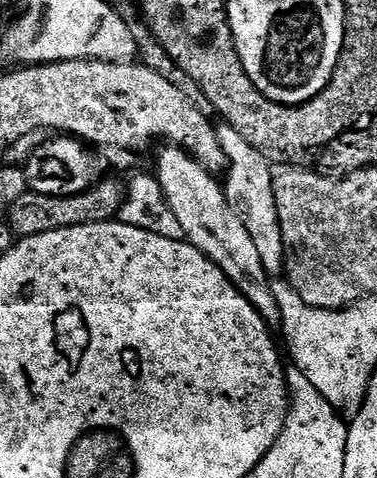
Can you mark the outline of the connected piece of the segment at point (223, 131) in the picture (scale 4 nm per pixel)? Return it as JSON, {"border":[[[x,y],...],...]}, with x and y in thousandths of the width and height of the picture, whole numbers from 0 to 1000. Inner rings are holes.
{"border":[[[578,262],[576,282],[602,341],[602,362],[592,372],[597,414],[645,460],[655,485],[666,485],[666,502],[676,502],[676,521],[687,525],[687,544],[698,544],[703,567],[719,577],[743,575],[756,561],[756,504],[729,435],[719,341],[676,308],[655,301],[655,293],[645,293],[621,264]]]}

